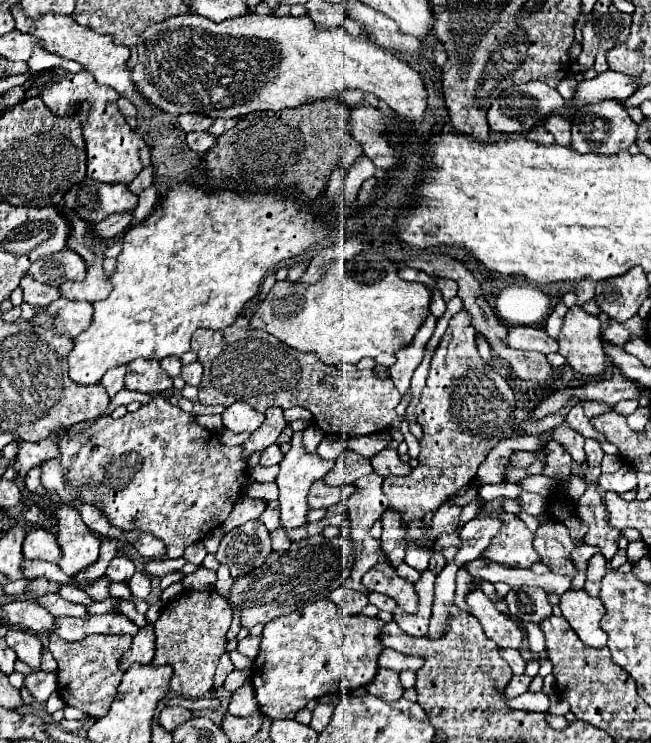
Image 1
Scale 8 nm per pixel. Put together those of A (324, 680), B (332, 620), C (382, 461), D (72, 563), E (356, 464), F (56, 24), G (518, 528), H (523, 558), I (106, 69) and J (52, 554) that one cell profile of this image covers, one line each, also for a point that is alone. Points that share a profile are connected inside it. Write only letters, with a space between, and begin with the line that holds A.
A B
C
D
E
F I
G H
J

